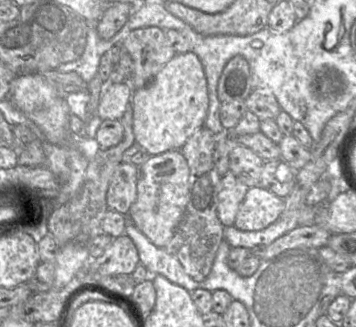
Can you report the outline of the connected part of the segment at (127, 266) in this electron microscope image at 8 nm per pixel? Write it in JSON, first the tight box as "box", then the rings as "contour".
{"box":[89,234,139,276],"contour":[[[123,234],[116,237],[99,257],[89,261],[89,272],[101,276],[131,275],[139,264],[135,244]]]}

